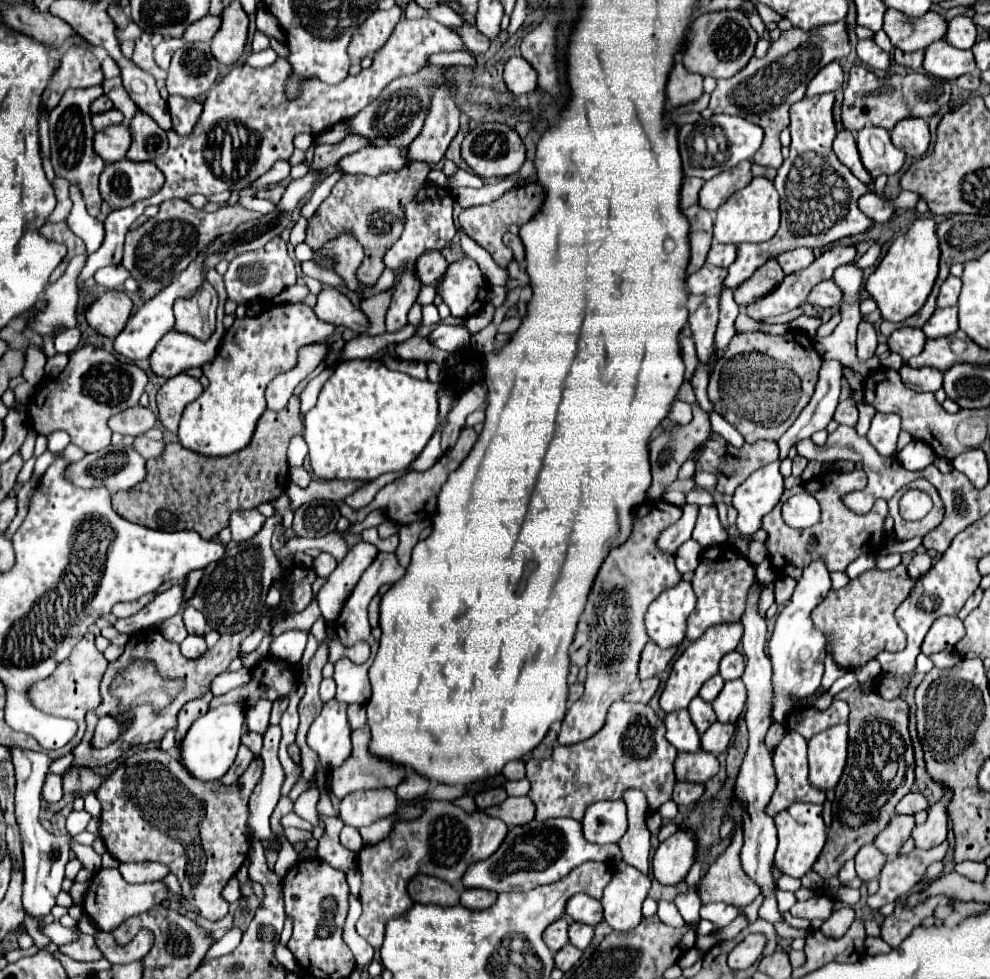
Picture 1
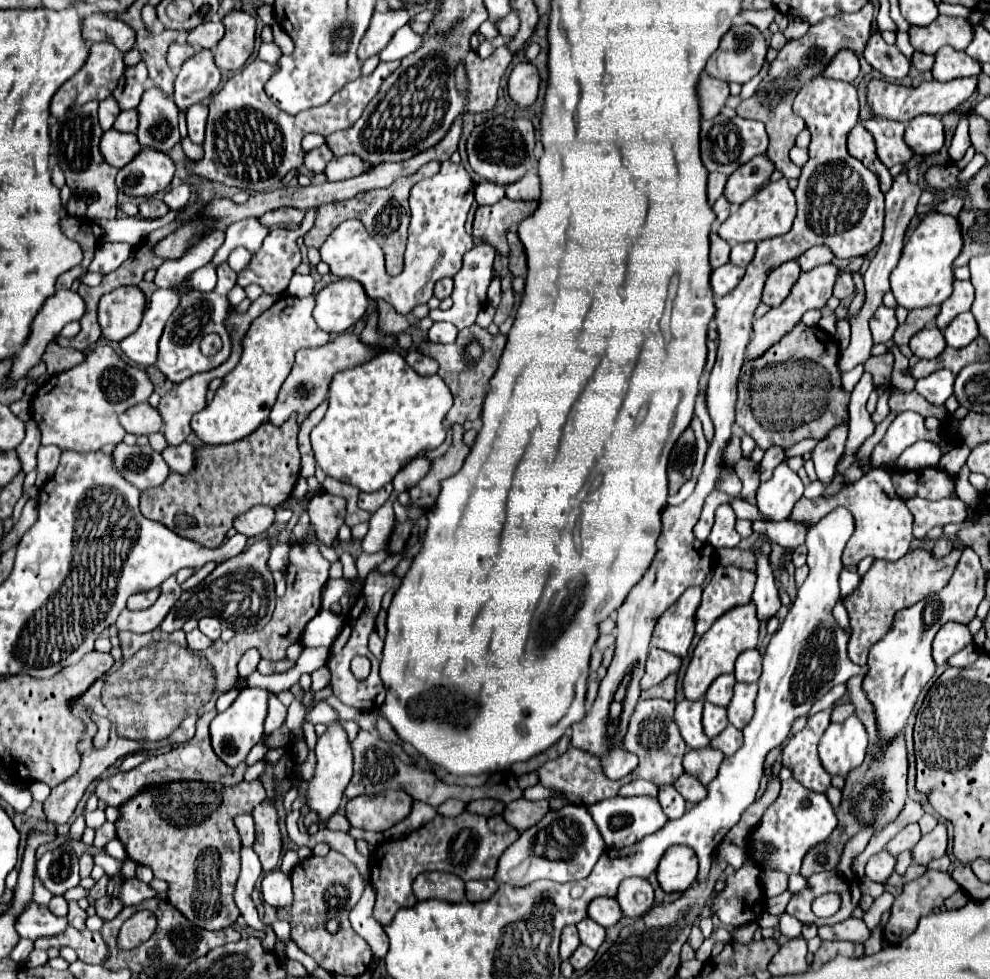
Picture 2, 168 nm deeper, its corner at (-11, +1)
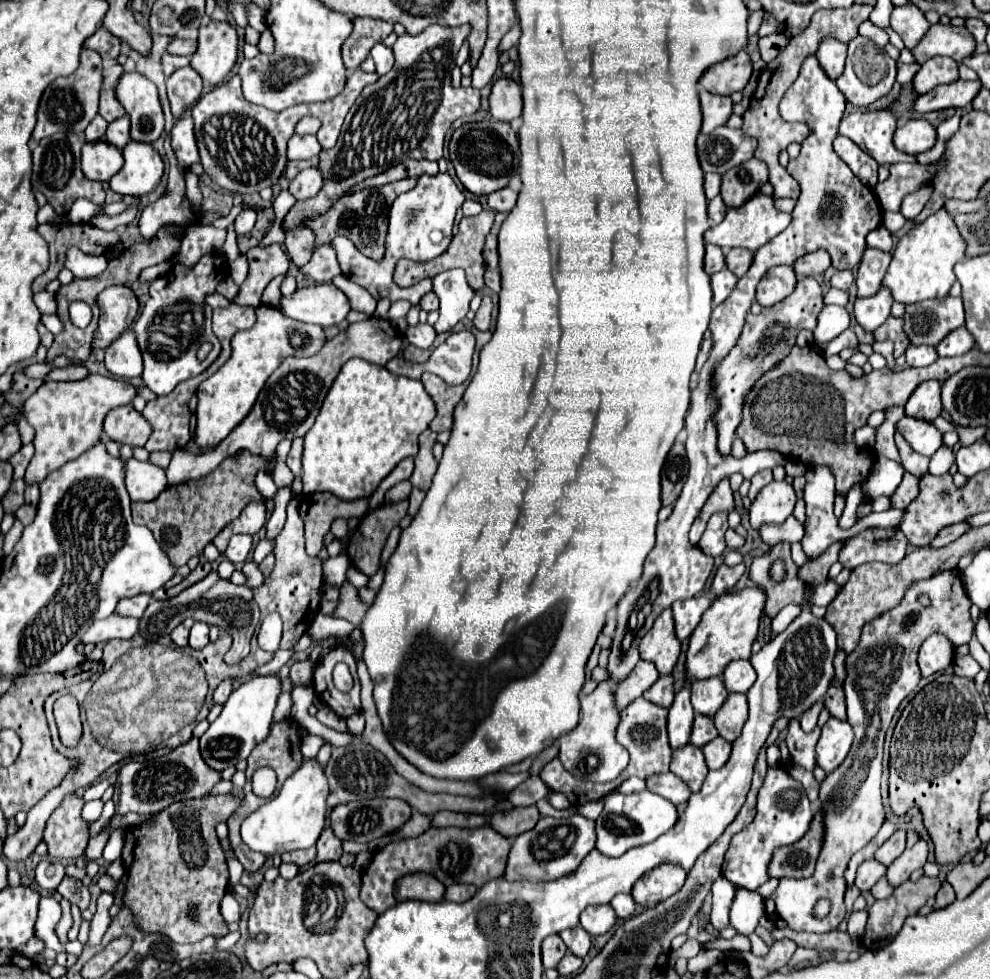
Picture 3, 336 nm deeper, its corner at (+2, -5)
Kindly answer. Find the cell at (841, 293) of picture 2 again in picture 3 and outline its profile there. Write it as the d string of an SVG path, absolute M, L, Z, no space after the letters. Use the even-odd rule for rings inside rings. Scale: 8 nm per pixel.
M851 270L838 271L835 275L832 276L830 284L832 287L838 287L838 289L844 289L848 291L850 285L854 283L855 278Z

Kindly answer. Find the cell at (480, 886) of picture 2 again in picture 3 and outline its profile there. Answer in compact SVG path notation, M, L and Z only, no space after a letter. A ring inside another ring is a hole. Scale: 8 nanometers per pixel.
M452 885L446 889L446 901L462 903L462 901L468 901L474 893L476 893L474 885Z

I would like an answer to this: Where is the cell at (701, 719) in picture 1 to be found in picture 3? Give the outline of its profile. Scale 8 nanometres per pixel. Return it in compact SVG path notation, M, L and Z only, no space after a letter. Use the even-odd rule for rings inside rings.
M696 715L690 743L692 743L692 745L696 745L696 747L704 747L706 743L710 743L710 741L712 741L712 739L716 739L716 737L718 737L718 731L716 731L716 727L714 727L712 717Z

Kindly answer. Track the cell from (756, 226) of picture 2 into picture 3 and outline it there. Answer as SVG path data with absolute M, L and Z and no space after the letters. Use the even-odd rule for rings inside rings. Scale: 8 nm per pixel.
M756 193L742 207L730 209L720 225L716 225L716 227L712 227L712 229L706 231L704 239L706 239L706 243L714 243L714 245L718 245L722 249L744 247L744 249L756 251L762 245L766 245L770 239L774 239L778 233L782 233L790 225L790 221L792 221L792 217L788 213L776 211L772 197L762 195L762 193Z

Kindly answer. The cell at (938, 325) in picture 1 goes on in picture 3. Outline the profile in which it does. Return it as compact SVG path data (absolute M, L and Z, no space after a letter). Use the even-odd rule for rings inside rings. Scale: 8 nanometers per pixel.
M956 329L952 331L952 335L948 335L938 347L938 355L940 357L956 357L956 355L964 355L974 347L974 337L968 333L968 329Z

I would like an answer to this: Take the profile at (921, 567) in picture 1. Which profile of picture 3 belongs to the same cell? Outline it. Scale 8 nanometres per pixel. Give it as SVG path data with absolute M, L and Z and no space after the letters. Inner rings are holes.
M962 521L962 523L958 523L958 525L950 525L950 527L946 527L946 529L942 529L940 533L938 533L938 537L934 537L932 539L932 547L944 547L944 545L948 545L948 543L952 543L952 541L956 541L960 535L964 535L966 531L970 529L970 525L966 523L966 521Z

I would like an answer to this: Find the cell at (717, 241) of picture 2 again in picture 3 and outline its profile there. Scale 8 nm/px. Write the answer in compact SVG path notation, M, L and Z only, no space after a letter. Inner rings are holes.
M706 245L706 257L704 257L704 269L708 275L718 273L726 267L726 257L724 251L718 245Z

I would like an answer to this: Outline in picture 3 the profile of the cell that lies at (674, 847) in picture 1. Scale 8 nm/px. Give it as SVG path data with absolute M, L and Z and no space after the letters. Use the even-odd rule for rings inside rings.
M660 865L660 869L654 869L648 873L648 877L640 877L640 881L632 889L634 901L648 909L656 907L660 901L666 901L672 897L686 881L686 871L678 865Z

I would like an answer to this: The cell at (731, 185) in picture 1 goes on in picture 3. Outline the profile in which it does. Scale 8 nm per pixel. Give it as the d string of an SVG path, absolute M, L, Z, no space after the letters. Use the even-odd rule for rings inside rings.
M750 159L742 165L732 167L728 173L722 175L722 199L728 207L744 205L758 189L768 181L768 167L764 161Z

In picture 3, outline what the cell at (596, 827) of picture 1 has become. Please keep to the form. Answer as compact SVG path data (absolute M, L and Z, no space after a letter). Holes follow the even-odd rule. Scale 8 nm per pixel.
M646 789L642 793L624 795L622 813L618 815L618 791L616 791L604 799L604 809L602 809L600 817L596 819L596 833L598 833L596 849L608 857L620 857L622 853L626 853L632 847L654 841L656 837L666 833L676 821L678 821L676 805L656 793L646 791Z

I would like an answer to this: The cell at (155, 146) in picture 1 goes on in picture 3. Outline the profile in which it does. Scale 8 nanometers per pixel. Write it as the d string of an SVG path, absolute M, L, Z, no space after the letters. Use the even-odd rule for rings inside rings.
M122 73L118 85L116 85L116 99L122 103L122 107L126 109L130 121L132 121L132 129L130 135L134 141L144 141L144 143L154 143L162 131L164 131L164 113L158 101L158 91L156 85L152 85L152 81L148 81L144 75L140 73Z

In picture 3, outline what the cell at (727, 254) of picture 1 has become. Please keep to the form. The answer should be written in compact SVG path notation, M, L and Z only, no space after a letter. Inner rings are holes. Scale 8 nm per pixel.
M730 249L726 255L726 267L736 277L744 277L746 271L750 269L752 261L754 261L754 253L748 253L746 249Z

